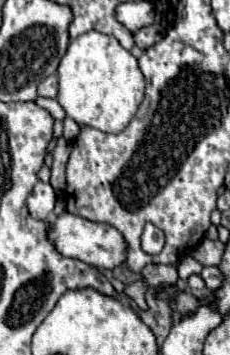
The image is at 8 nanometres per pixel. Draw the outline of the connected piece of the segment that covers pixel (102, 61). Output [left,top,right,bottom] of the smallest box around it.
[57,33,147,133]

